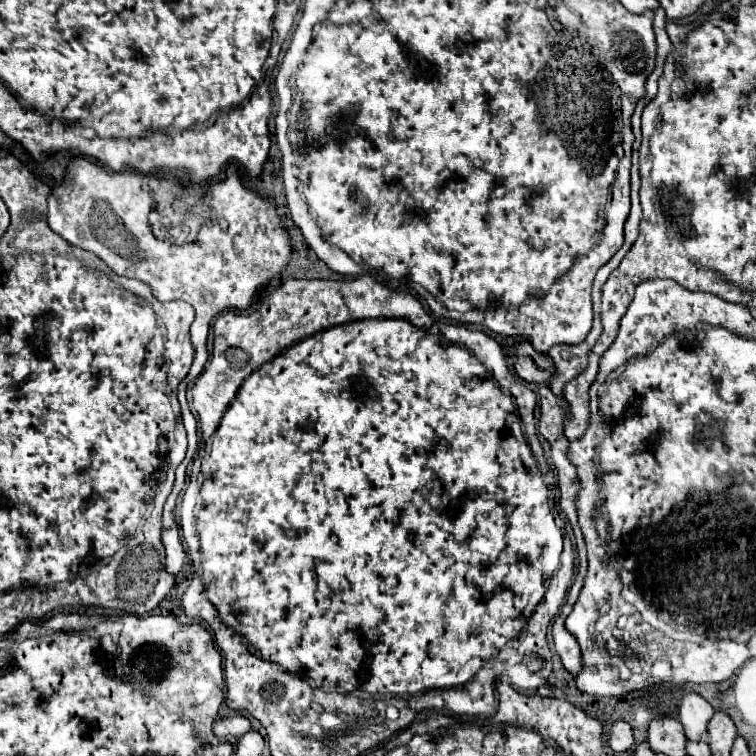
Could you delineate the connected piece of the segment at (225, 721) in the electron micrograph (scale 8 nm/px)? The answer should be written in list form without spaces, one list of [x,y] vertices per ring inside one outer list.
[[[230,714],[230,716],[214,720],[214,734],[220,740],[230,740],[230,738],[236,740],[242,734],[246,734],[248,730],[250,730],[250,722],[240,714]]]

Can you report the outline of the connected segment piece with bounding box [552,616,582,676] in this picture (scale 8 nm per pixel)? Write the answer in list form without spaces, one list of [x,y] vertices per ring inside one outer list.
[[[562,616],[556,618],[556,622],[552,624],[552,636],[554,636],[556,652],[560,654],[564,668],[566,668],[570,674],[576,676],[578,670],[580,670],[580,666],[582,666],[580,646],[578,646],[578,642],[576,642],[576,638],[566,630],[564,620],[566,620],[566,618],[562,618]]]

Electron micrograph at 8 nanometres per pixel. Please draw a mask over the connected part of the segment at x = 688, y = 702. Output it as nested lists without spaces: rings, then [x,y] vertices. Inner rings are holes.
[[[696,692],[684,694],[680,708],[678,708],[678,720],[682,722],[686,736],[690,740],[702,740],[708,720],[712,718],[714,708]]]

